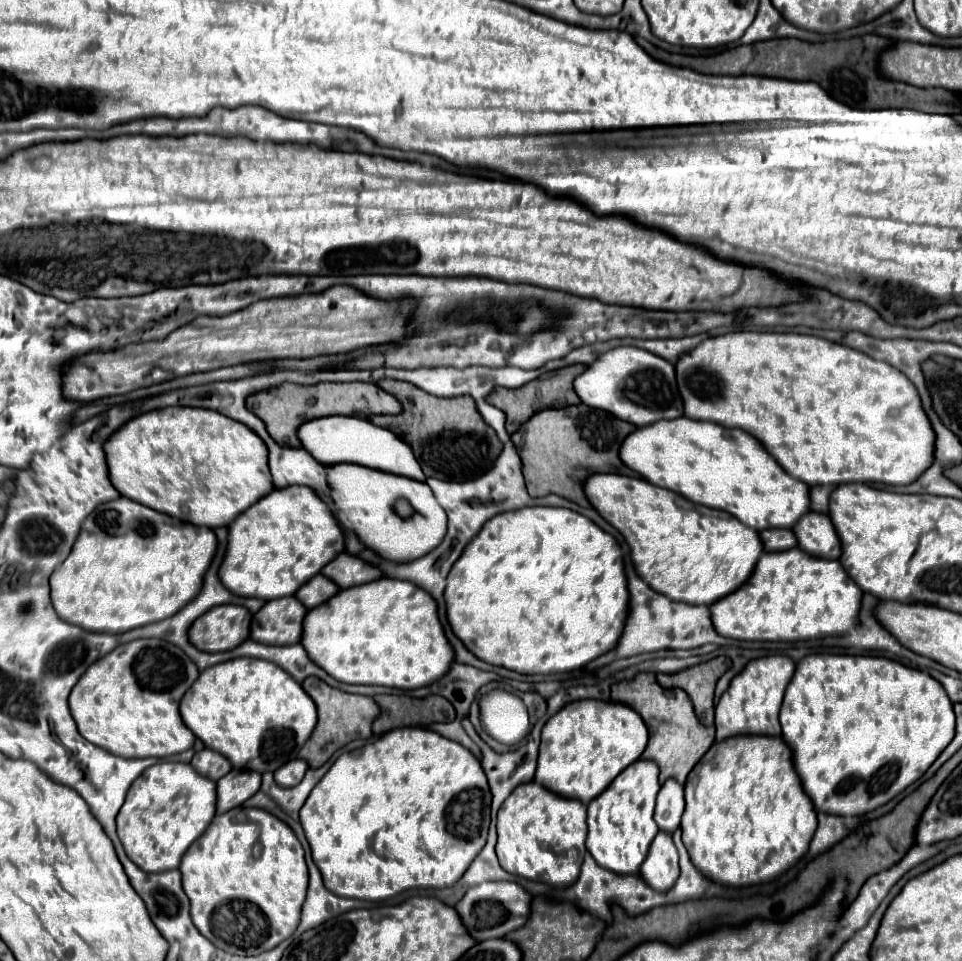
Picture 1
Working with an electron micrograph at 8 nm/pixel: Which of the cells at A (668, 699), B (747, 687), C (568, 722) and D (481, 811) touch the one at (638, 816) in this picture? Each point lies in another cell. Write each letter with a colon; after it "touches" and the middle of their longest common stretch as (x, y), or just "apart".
A: touches (657, 765)
B: apart
C: touches (612, 781)
D: apart

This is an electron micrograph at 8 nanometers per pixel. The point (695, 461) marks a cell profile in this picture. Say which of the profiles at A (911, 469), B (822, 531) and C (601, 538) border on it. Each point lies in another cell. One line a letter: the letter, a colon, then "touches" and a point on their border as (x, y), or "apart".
A: touches (756, 440)
B: touches (799, 517)
C: apart

